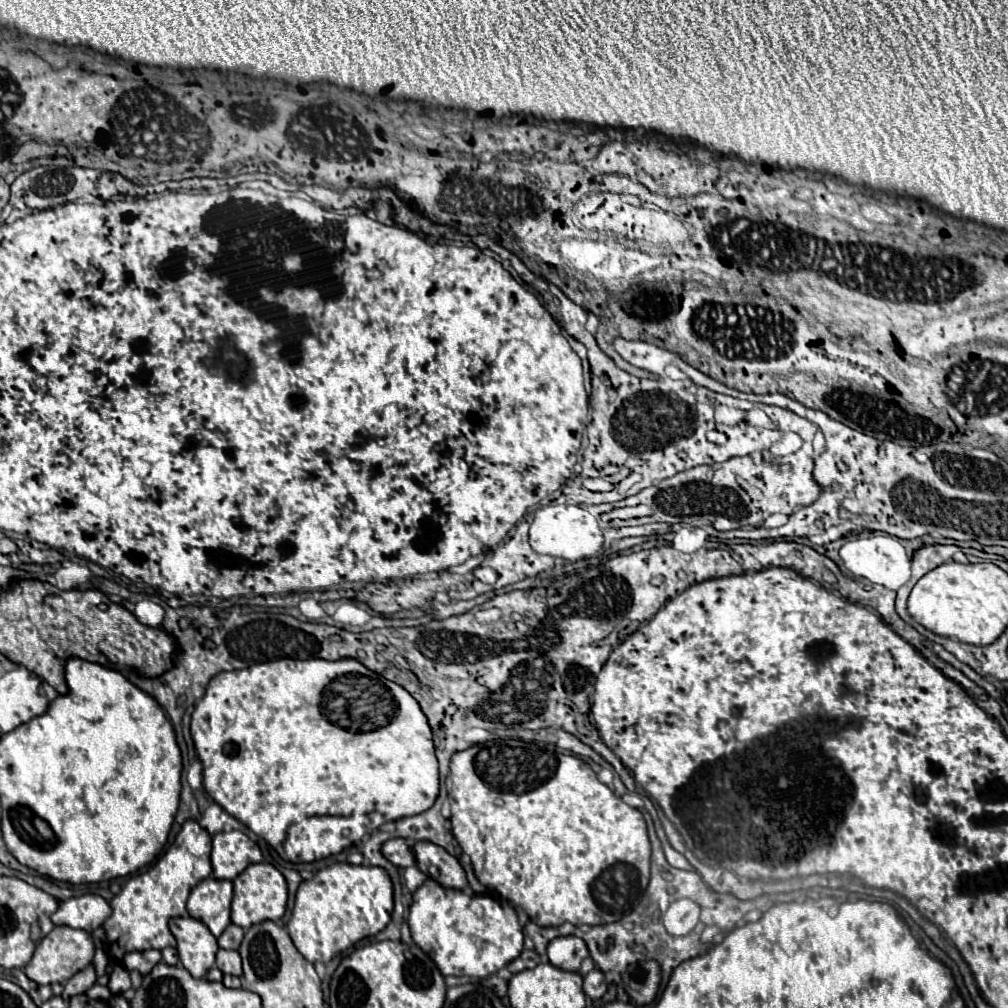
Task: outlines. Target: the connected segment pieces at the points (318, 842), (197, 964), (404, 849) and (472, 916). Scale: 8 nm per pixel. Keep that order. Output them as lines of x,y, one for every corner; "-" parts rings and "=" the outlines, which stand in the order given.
280,658
244,670
220,672
210,680
204,698
196,704
190,730
204,766
204,790
208,796
250,832
264,838
280,856
284,840
290,858
300,858
296,854
306,854
308,850
304,848
310,846
348,848
386,821
426,812
440,792
432,730
420,704
400,684
382,678
354,658
338,662
=
190,916
172,918
170,932
178,942
176,950
182,966
194,978
204,978
216,960
216,952
218,952
216,938
202,922
=
404,838
388,840
388,842
382,846
382,852
384,852
384,856
386,856
394,866
398,866
398,868
408,868
408,866
414,866
414,864
416,864
412,846
410,846
410,842
406,842
=
426,878
412,894
408,926
416,946
434,960
444,976
492,976
518,958
524,944
522,926
504,912
500,902
490,896
470,896
462,890
444,888
432,878

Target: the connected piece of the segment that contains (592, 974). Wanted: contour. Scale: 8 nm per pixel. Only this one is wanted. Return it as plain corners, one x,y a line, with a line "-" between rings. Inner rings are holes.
598,968
590,970
590,972
584,976
584,992
586,992
586,996
590,996
592,1000
602,998
604,992
606,992
606,988
608,988
606,978
604,978
604,974
602,974

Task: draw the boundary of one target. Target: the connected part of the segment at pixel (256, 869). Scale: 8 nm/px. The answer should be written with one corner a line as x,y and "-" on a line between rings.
268,862
250,864
238,878
234,880
234,898
232,898
232,922
244,930
262,920
278,922
286,912
288,888
284,876

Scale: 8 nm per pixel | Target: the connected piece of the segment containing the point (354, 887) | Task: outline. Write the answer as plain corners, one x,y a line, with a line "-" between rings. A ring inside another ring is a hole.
332,864
298,886
294,910
286,925
292,942
308,962
328,964
358,940
378,934
392,912
392,882
380,866

